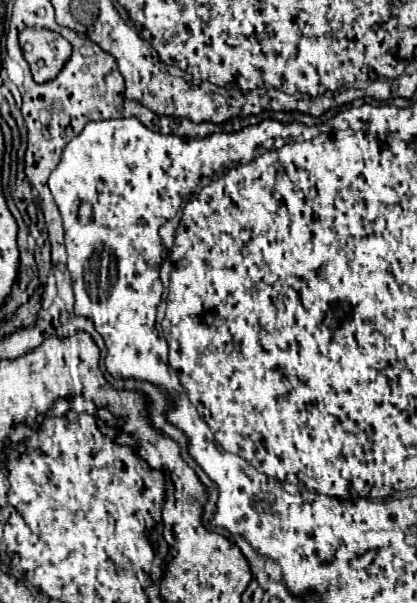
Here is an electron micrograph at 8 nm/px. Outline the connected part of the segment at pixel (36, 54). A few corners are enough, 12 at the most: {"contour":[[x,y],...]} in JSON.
{"contour":[[25,29],[19,43],[35,83],[55,79],[71,43],[49,29]]}

